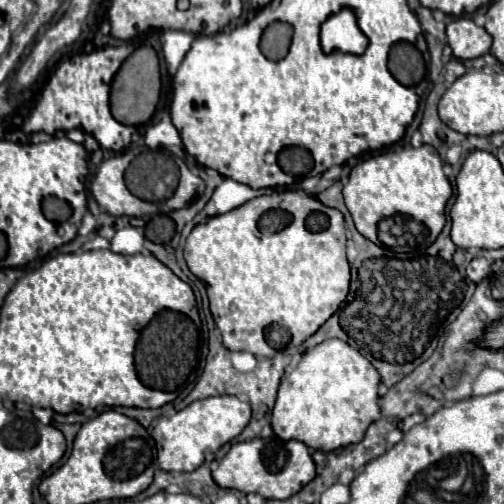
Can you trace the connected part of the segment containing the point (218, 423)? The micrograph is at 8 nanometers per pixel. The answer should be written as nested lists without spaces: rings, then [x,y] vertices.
[[[216,395],[190,403],[186,409],[174,413],[172,417],[160,417],[156,423],[156,433],[162,443],[158,443],[158,463],[164,471],[194,471],[204,463],[206,453],[216,453],[224,443],[242,433],[250,421],[250,403],[236,395]]]

